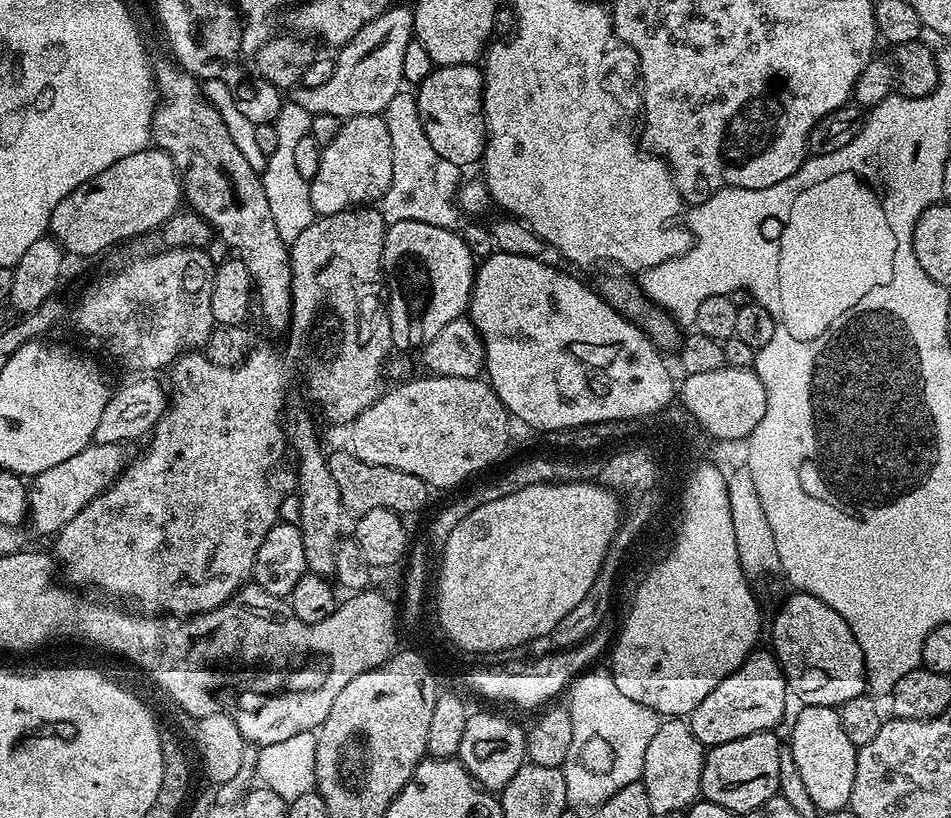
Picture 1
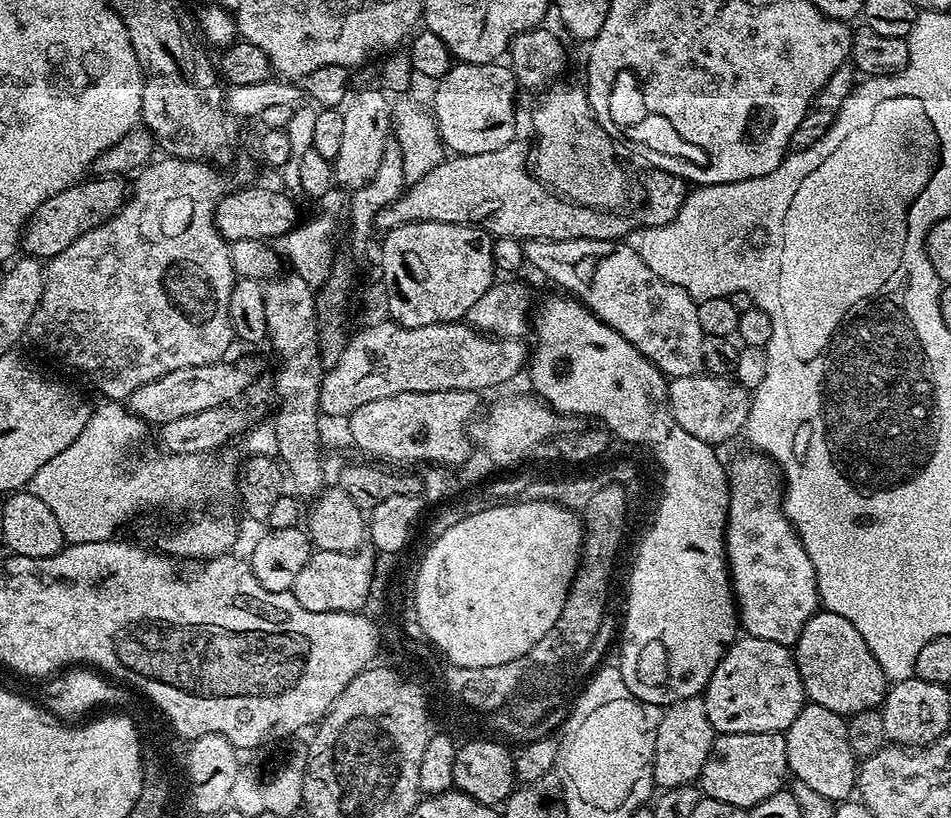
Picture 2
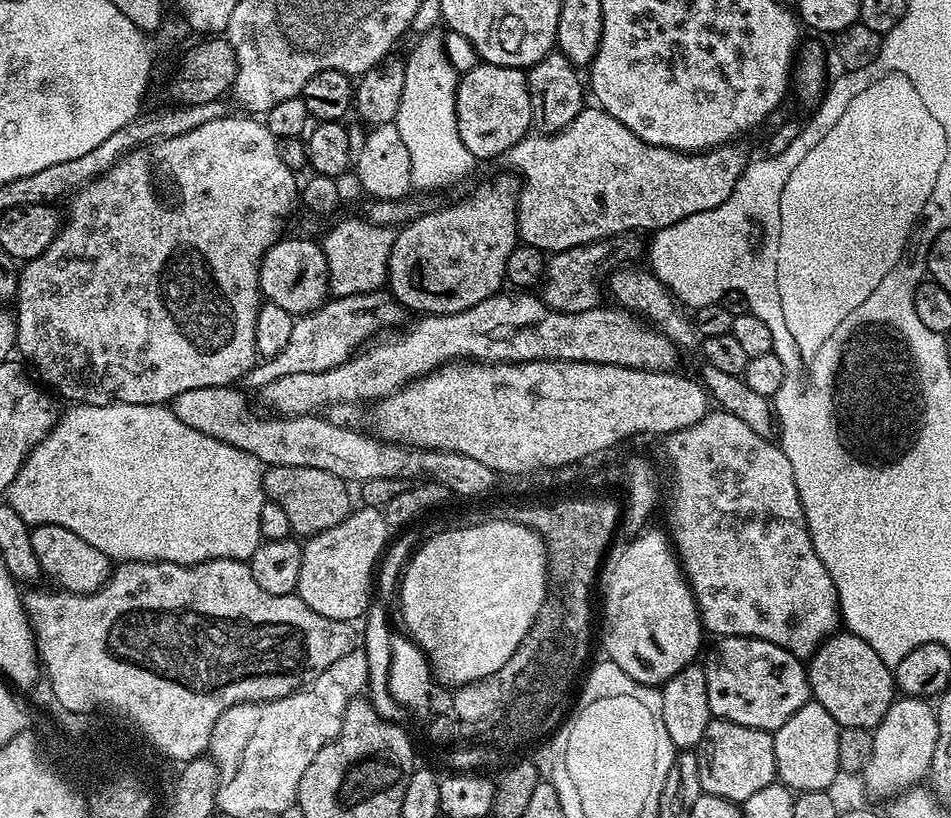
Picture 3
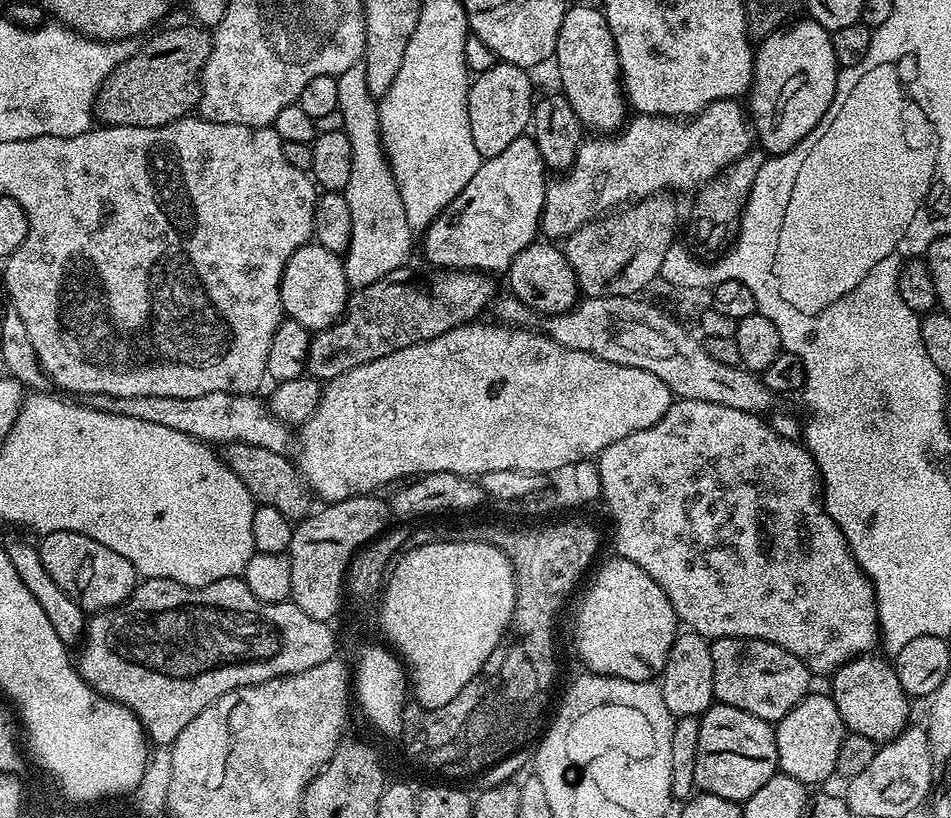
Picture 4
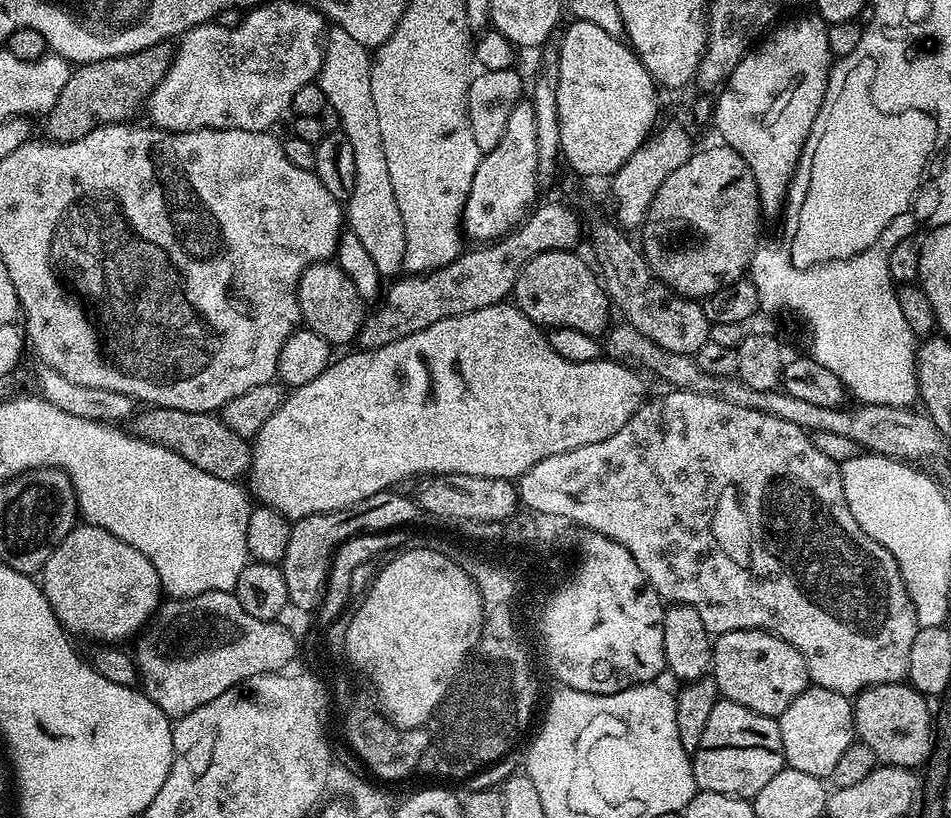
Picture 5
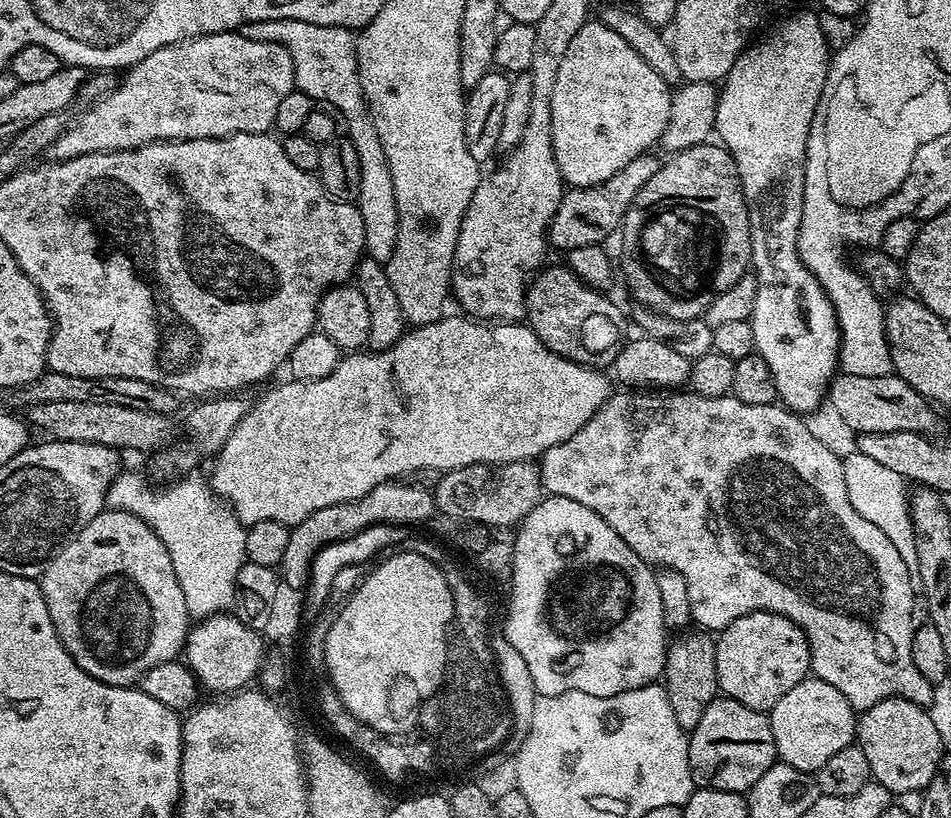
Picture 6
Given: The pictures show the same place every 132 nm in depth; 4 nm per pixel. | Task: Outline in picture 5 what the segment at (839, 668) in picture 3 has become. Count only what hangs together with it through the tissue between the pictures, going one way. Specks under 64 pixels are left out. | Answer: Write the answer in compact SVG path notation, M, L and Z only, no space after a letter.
M907 682L899 684L875 684L865 688L855 697L852 720L856 724L856 736L859 743L870 746L881 765L889 764L895 768L920 770L927 765L932 752L932 712L928 709L926 697Z

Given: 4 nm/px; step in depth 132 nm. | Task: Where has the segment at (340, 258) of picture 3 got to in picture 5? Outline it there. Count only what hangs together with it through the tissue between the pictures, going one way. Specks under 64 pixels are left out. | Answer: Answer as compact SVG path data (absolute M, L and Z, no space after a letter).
M333 27L323 41L324 61L320 67L318 83L322 94L326 98L328 108L336 111L340 119L339 131L350 138L350 146L354 146L354 194L346 201L346 220L349 229L366 247L372 257L376 268L383 276L394 276L401 271L404 254L404 228L402 218L398 211L398 202L394 198L394 186L390 186L390 169L386 166L386 150L382 150L382 129L378 127L378 110L374 110L374 94L370 94L370 70L372 69L372 56L369 49L363 48L346 30Z

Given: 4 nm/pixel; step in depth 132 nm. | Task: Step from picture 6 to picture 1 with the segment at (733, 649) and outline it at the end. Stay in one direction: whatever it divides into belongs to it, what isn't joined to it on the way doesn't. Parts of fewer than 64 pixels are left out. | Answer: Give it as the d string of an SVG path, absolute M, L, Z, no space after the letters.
M753 651L745 655L742 666L734 670L706 698L696 702L696 708L687 717L694 738L705 746L734 742L734 738L746 738L746 734L773 731L776 723L784 716L784 707L790 701L788 683L771 651Z

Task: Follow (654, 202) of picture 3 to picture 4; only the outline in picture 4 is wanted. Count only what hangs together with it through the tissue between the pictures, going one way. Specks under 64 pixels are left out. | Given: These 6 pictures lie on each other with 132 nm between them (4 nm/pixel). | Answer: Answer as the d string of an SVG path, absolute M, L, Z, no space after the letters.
M735 99L719 100L704 108L691 118L669 118L667 116L632 117L619 130L611 134L596 134L585 139L577 150L577 156L568 170L557 175L556 181L544 189L544 212L540 216L540 232L549 241L564 242L579 227L589 220L597 220L629 202L647 200L650 196L663 193L664 188L673 188L676 192L688 192L699 189L729 168L738 158L754 148L754 129Z

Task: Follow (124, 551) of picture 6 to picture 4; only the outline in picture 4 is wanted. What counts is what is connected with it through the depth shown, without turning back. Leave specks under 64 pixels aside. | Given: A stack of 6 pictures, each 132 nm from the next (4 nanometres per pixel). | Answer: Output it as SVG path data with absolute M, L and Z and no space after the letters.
M51 532L39 537L38 549L46 573L85 613L118 608L136 589L138 573L135 566L126 562L122 554L114 554L110 546L102 546L102 542L94 542L94 538L86 538L86 534Z

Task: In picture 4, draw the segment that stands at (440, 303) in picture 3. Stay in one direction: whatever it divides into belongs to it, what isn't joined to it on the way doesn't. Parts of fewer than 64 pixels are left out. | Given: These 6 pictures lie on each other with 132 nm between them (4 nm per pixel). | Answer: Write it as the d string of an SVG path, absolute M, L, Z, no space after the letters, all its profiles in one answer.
M525 134L514 138L506 150L497 156L489 156L480 168L466 182L462 194L441 210L432 224L422 232L424 237L424 256L436 267L436 270L467 270L489 274L507 273L510 262L526 246L530 246L540 232L540 216L544 212L544 189L546 187L546 169L531 135Z

